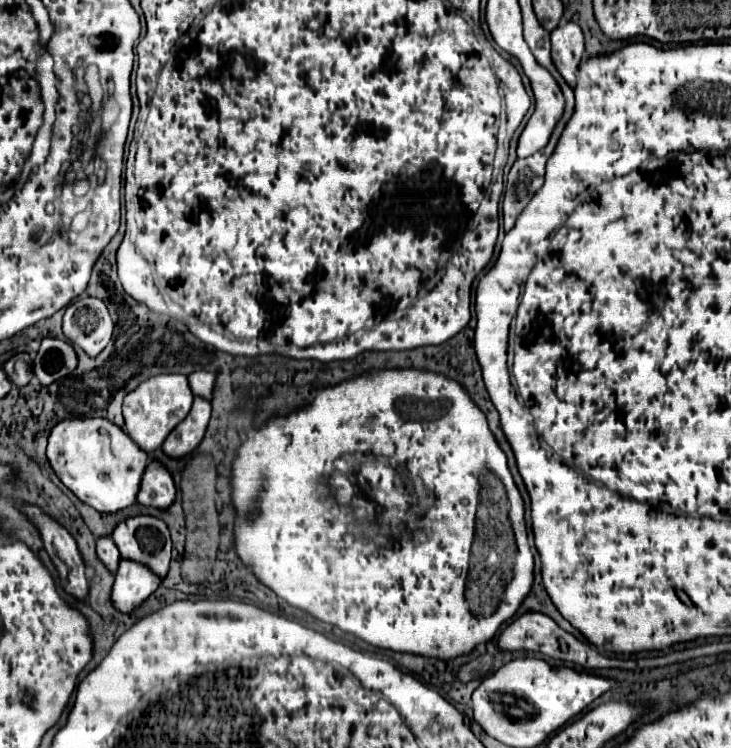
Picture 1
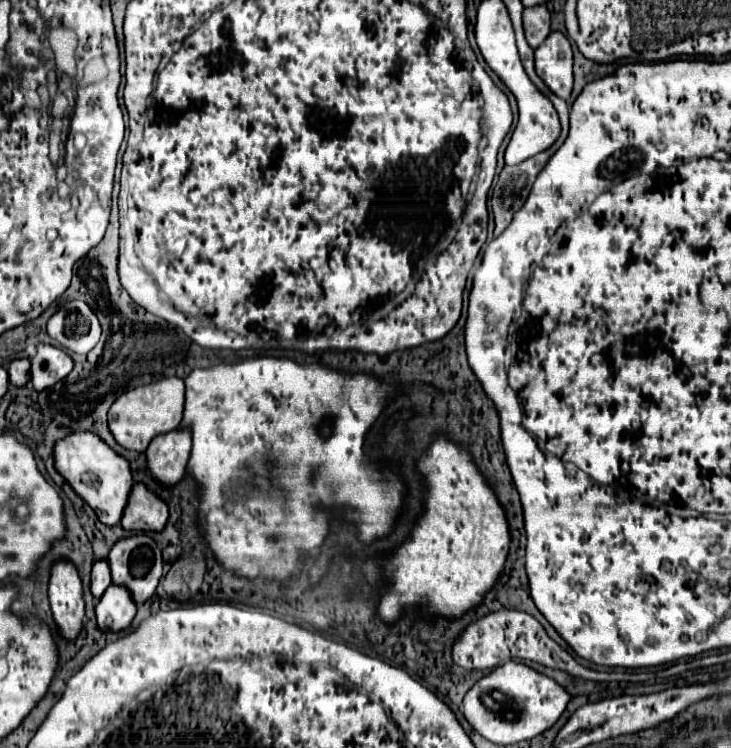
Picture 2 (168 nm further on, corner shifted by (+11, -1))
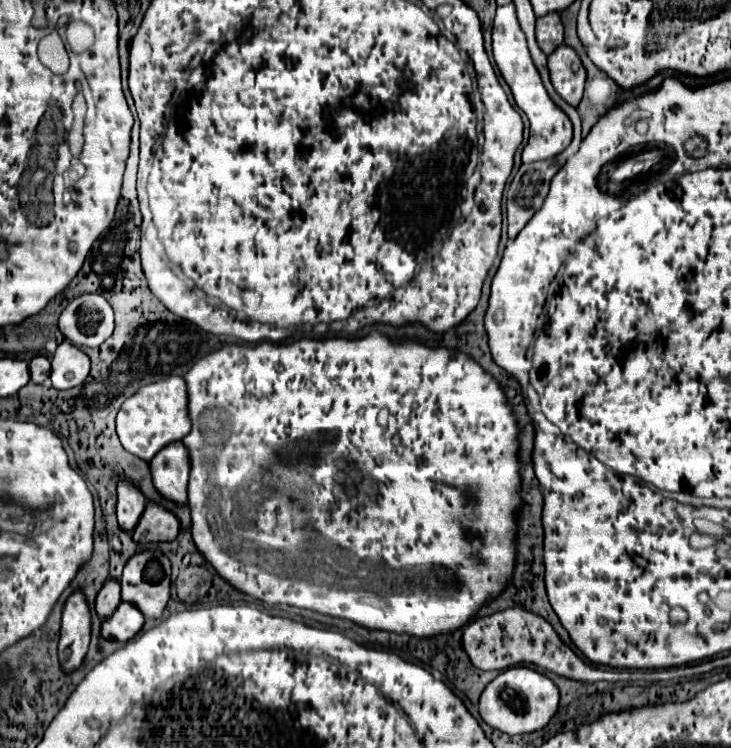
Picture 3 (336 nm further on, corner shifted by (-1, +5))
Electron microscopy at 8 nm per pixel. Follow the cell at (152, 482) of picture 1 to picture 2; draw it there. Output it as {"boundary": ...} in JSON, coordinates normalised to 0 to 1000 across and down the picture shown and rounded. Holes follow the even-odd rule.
{"boundary":[[[186,646],[181,662],[175,667],[167,705],[170,710],[222,710],[230,697],[227,672],[205,659],[205,654],[194,646]]]}

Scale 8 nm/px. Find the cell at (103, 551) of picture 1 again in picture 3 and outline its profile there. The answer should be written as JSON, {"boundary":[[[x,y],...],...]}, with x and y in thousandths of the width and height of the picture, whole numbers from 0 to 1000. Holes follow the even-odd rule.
{"boundary":[[[150,771],[148,777],[142,777],[142,782],[131,798],[131,817],[140,825],[148,825],[156,820],[161,806],[164,806],[164,779],[161,779],[161,774]]]}

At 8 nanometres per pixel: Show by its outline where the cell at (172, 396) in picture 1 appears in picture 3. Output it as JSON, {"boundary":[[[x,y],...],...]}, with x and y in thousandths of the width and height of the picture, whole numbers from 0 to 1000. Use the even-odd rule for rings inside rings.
{"boundary":[[[235,501],[230,507],[192,517],[178,533],[172,533],[159,557],[159,576],[170,600],[181,608],[205,616],[222,598],[249,587],[260,574],[257,557],[257,520],[252,504]]]}

